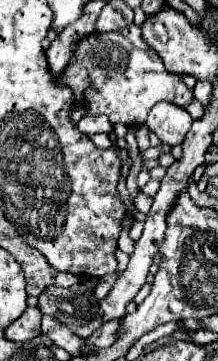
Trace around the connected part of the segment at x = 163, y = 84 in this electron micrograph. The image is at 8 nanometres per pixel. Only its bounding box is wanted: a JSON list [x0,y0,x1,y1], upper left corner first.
[58,25,192,125]

